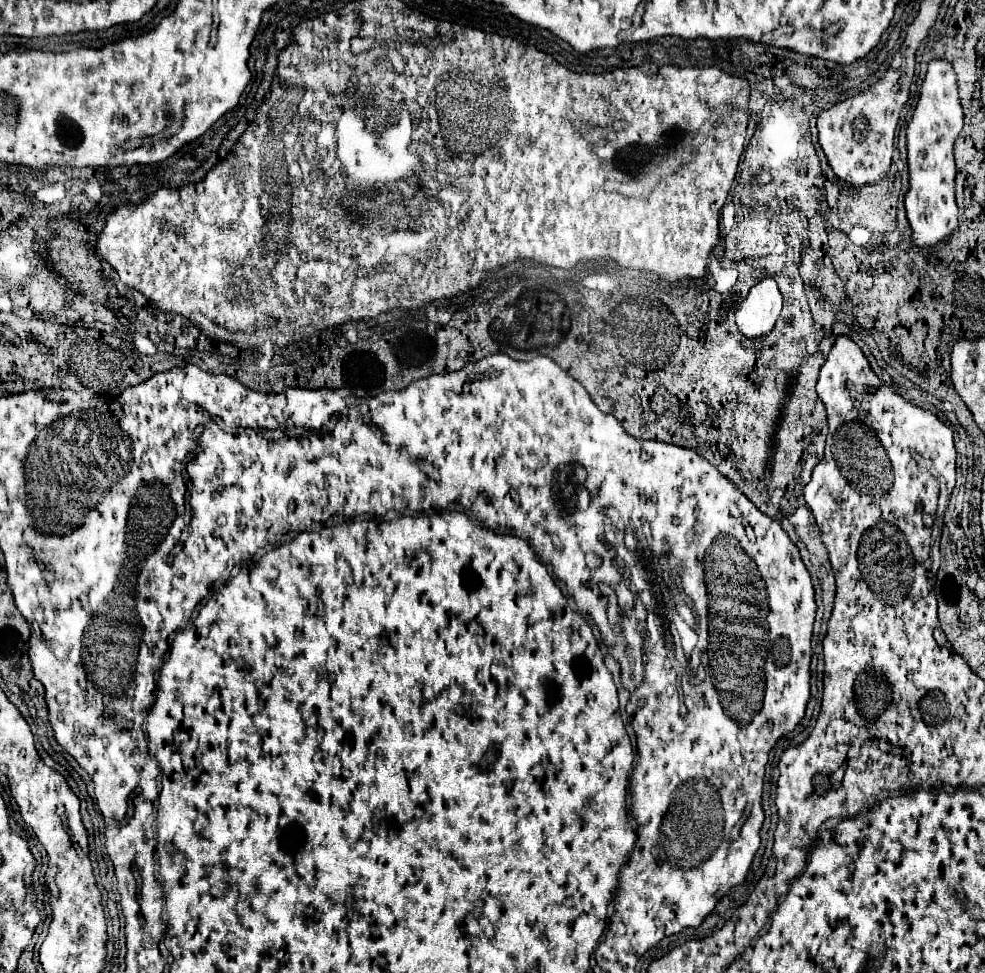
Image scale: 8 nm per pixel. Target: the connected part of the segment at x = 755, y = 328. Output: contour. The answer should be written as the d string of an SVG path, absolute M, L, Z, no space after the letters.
M764 278L750 288L750 294L736 310L736 324L746 338L768 334L782 310L782 294L772 278Z

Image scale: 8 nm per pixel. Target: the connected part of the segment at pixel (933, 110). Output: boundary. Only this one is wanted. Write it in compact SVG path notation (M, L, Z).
M930 60L920 90L918 106L908 124L908 168L910 188L906 194L906 214L916 246L934 246L958 228L958 206L954 198L954 152L952 146L964 126L956 72L948 60Z

